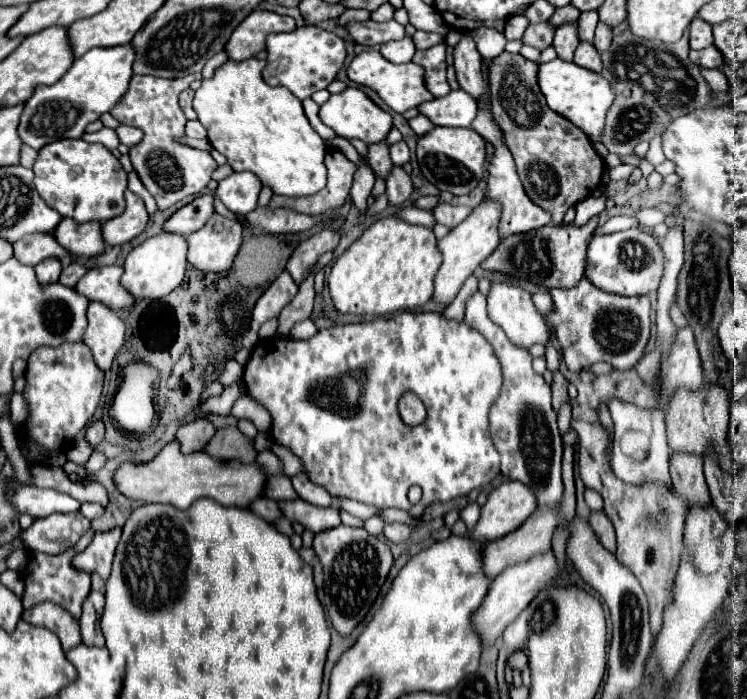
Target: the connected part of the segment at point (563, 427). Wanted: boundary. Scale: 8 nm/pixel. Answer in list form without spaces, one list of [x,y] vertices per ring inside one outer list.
[[[564,402],[558,410],[558,426],[560,426],[560,432],[564,434],[568,428],[570,428],[570,410],[572,410],[572,404],[570,402]]]

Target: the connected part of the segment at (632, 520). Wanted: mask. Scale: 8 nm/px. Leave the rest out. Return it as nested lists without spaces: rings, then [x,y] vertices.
[[[572,420],[572,428],[578,434],[580,442],[580,478],[584,480],[586,488],[596,490],[604,498],[604,512],[612,520],[618,540],[616,558],[624,564],[640,582],[642,590],[648,596],[650,604],[650,628],[652,636],[656,638],[662,628],[662,614],[664,608],[672,602],[672,580],[678,572],[680,552],[682,552],[682,530],[688,508],[680,504],[676,492],[668,496],[668,492],[660,492],[654,484],[644,484],[640,488],[624,484],[616,480],[610,468],[610,454],[606,448],[610,446],[608,434],[600,424],[588,424],[582,420]]]

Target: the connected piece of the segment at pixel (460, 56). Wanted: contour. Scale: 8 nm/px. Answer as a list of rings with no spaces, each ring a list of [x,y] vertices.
[[[464,32],[462,40],[454,48],[454,68],[456,80],[464,92],[476,100],[488,96],[488,82],[482,78],[482,58],[470,38],[470,32]]]

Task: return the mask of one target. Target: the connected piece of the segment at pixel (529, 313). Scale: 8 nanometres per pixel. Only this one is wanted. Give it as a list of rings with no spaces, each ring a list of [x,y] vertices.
[[[492,282],[486,298],[488,298],[488,316],[490,316],[490,320],[494,324],[498,324],[516,346],[530,348],[536,342],[546,344],[546,340],[550,338],[548,326],[544,324],[542,314],[534,308],[532,298],[526,290],[522,290],[520,286],[508,284],[508,282]]]

